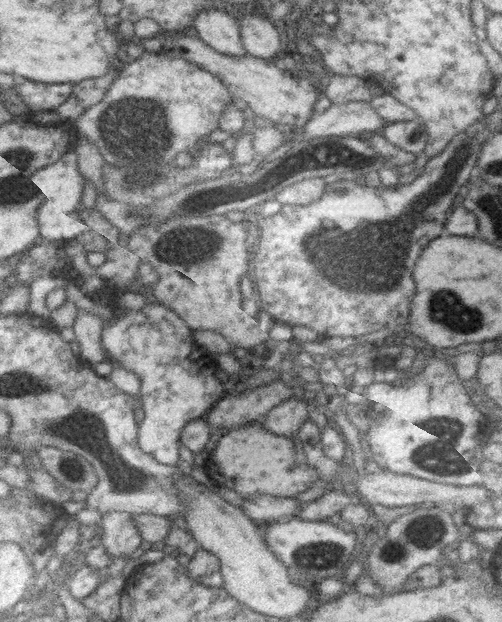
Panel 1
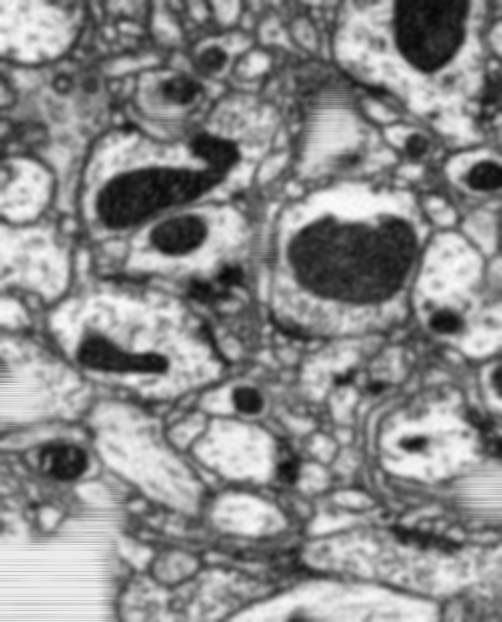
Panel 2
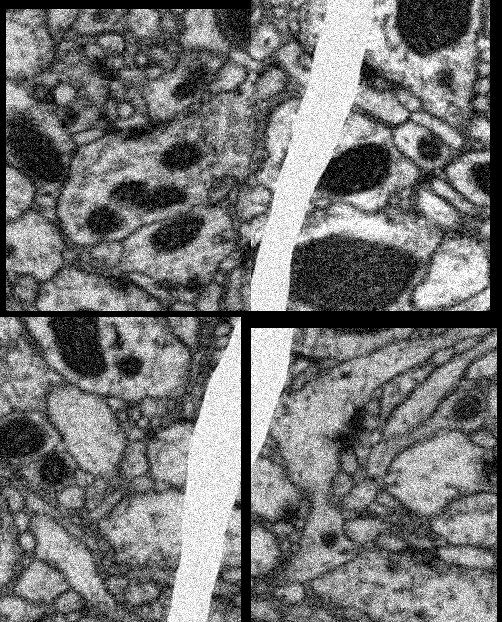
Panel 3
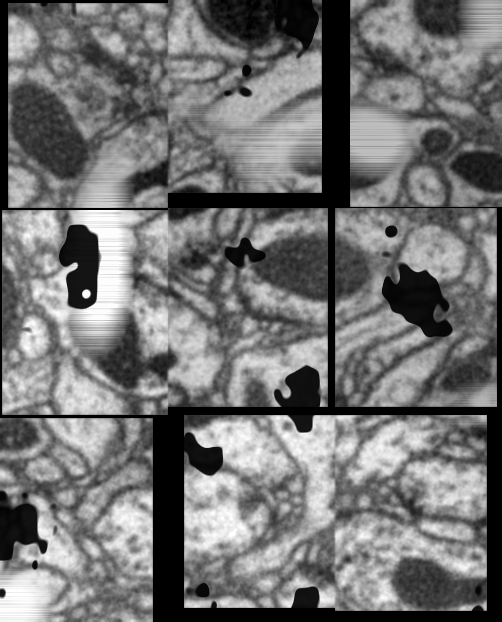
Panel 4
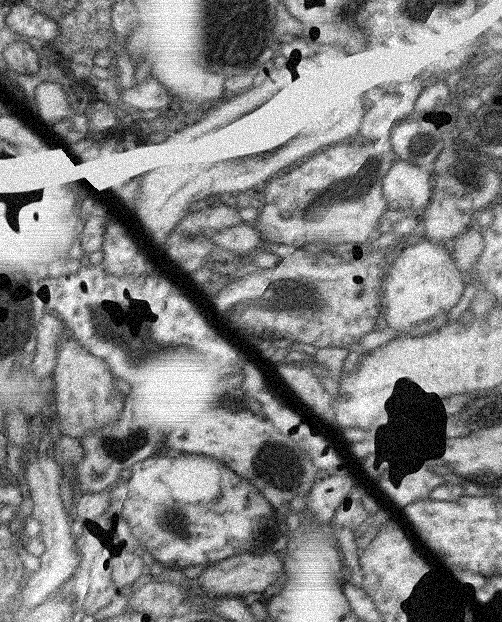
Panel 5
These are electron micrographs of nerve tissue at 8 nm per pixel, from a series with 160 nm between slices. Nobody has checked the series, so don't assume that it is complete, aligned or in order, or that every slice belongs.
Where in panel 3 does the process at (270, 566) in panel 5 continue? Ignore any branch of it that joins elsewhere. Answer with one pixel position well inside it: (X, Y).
(312, 427)

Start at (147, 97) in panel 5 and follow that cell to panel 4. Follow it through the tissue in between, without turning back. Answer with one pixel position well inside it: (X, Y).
(190, 69)

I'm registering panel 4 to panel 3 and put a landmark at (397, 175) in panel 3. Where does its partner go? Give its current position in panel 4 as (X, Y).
(405, 169)

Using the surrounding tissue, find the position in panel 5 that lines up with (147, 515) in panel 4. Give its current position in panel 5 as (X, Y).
(181, 495)

